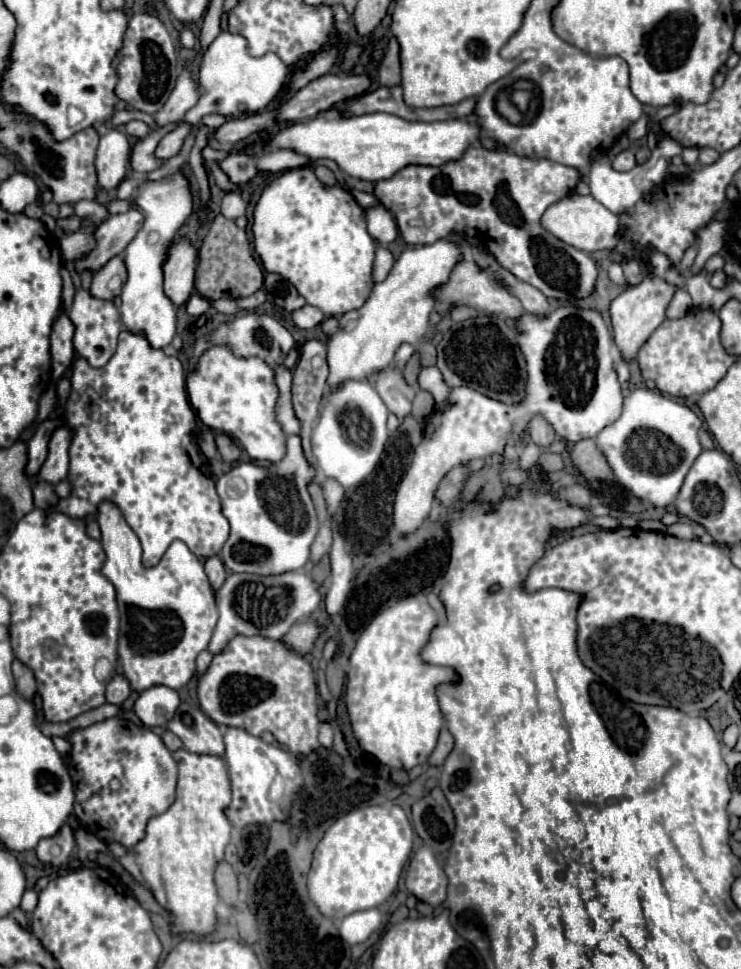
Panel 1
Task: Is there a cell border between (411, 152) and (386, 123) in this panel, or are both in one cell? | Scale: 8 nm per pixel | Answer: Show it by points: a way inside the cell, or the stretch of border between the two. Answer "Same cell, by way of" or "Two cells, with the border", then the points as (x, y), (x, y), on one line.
Same cell, by way of (413, 148)

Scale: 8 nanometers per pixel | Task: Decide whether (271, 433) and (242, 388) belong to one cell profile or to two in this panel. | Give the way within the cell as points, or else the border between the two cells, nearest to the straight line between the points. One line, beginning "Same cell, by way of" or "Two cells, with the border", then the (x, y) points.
Same cell, by way of (255, 407)

